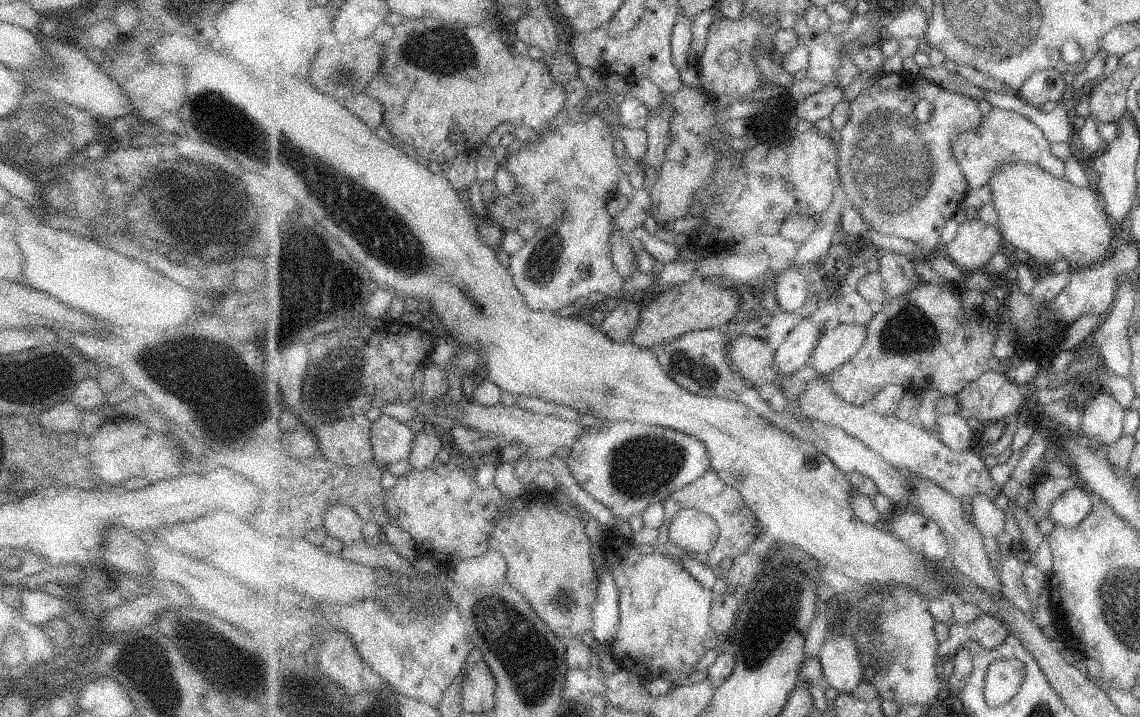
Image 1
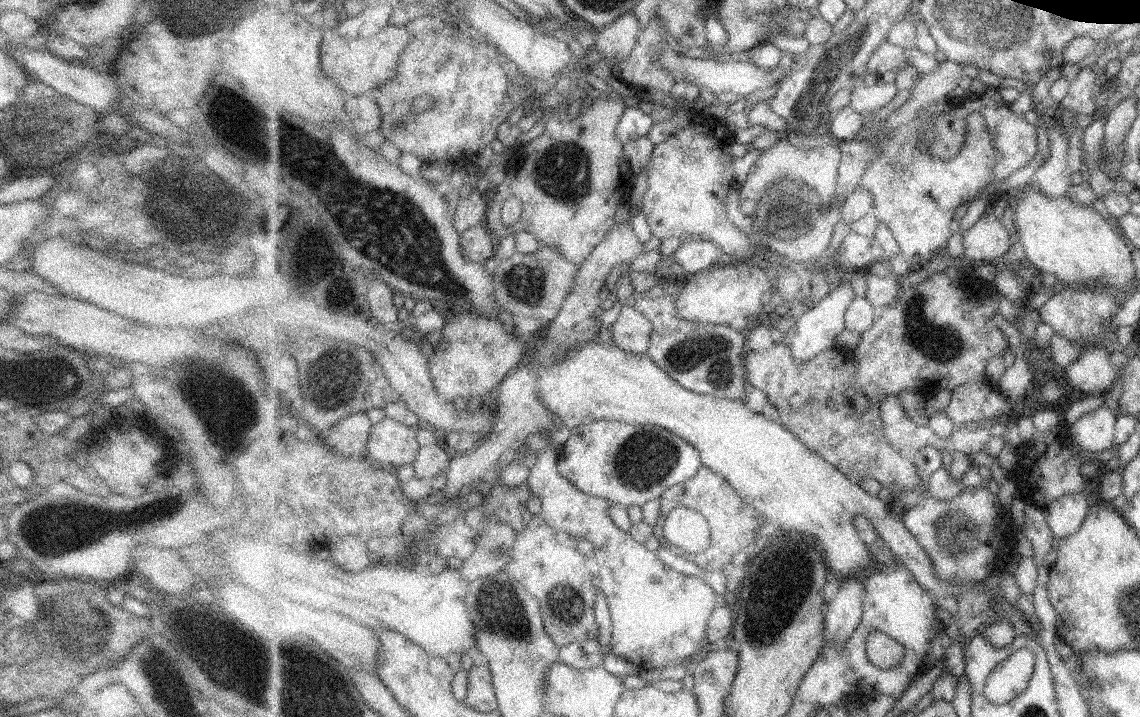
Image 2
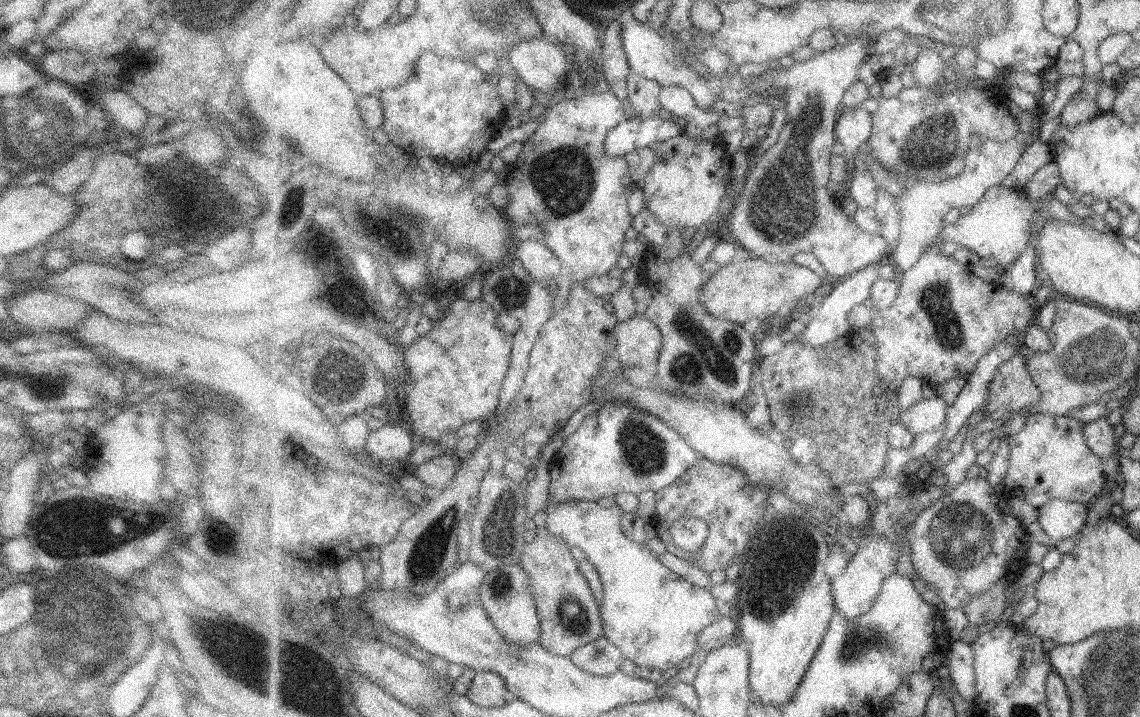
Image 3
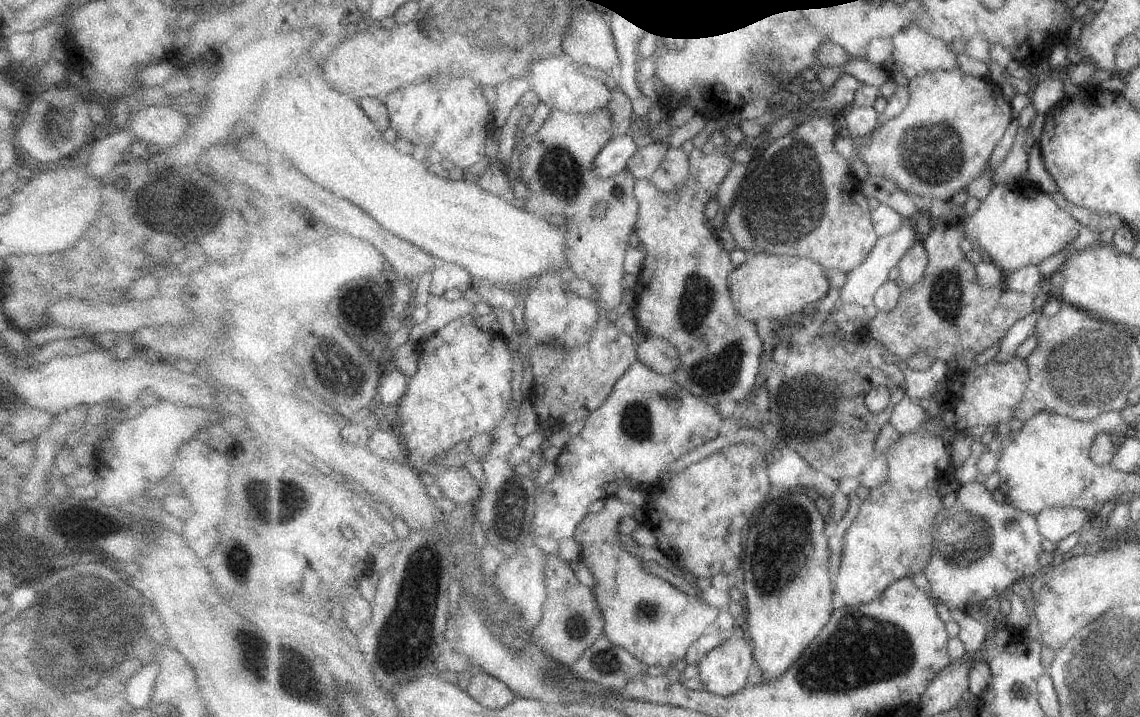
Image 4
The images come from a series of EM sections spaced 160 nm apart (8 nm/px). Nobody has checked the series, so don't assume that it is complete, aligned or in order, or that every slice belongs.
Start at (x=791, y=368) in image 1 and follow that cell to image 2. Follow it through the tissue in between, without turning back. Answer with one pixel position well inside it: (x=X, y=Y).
(x=816, y=331)

